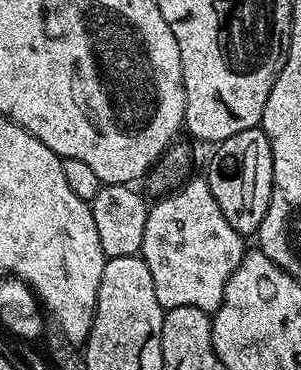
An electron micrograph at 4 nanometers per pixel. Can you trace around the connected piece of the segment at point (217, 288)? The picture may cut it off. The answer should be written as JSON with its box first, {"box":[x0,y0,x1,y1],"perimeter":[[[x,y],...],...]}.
{"box":[140,178,246,313],"perimeter":[[[189,178],[180,185],[179,188],[167,193],[157,204],[153,203],[148,210],[148,217],[146,218],[146,234],[142,238],[142,246],[140,247],[140,255],[143,256],[146,266],[150,266],[150,278],[154,278],[154,294],[158,294],[158,302],[165,310],[170,308],[177,308],[178,306],[194,306],[198,310],[206,313],[213,313],[218,310],[218,306],[224,297],[226,290],[226,282],[230,282],[230,276],[234,274],[234,270],[242,262],[244,253],[246,251],[245,237],[238,234],[238,230],[234,230],[234,226],[230,226],[230,222],[226,222],[226,218],[222,214],[218,202],[214,202],[214,194],[210,194],[210,186],[207,179]]]}

